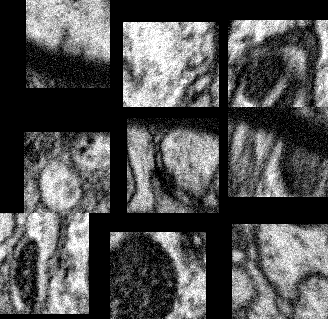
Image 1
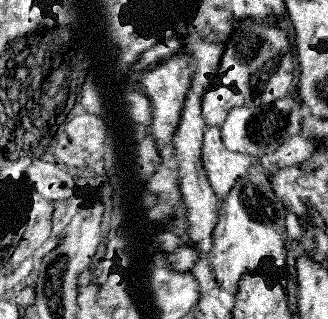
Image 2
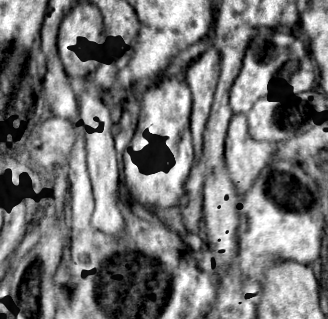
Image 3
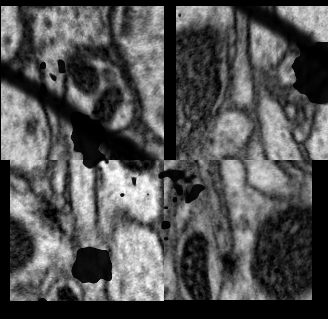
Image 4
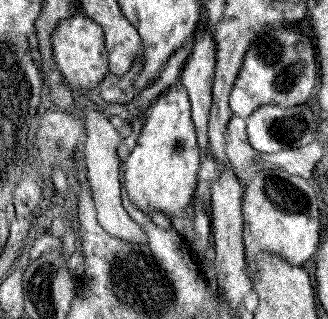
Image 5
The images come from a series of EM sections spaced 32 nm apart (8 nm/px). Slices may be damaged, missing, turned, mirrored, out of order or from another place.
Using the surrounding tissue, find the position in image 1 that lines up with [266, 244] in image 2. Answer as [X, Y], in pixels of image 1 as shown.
[316, 246]

